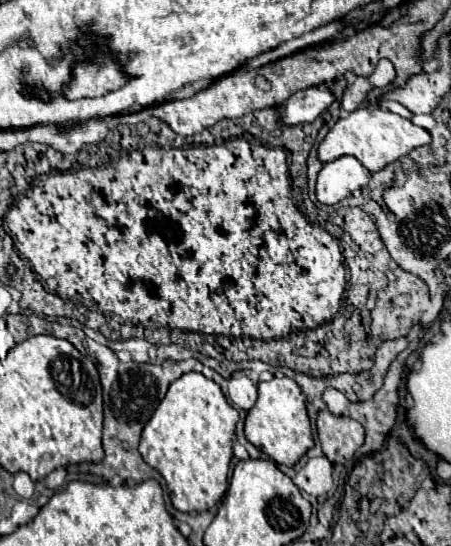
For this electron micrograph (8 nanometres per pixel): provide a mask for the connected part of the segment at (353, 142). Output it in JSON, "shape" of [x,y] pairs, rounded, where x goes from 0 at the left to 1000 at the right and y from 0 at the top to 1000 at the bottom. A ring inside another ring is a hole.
{"shape":[[[796,196],[774,214],[752,218],[743,233],[725,244],[716,262],[707,266],[707,291],[716,299],[743,295],[761,284],[783,284],[792,288],[823,317],[845,313],[854,302],[880,295],[885,288],[907,284],[920,269],[951,266],[956,247],[938,233],[916,229],[907,218],[894,218],[867,203],[845,203],[840,196]]]}

